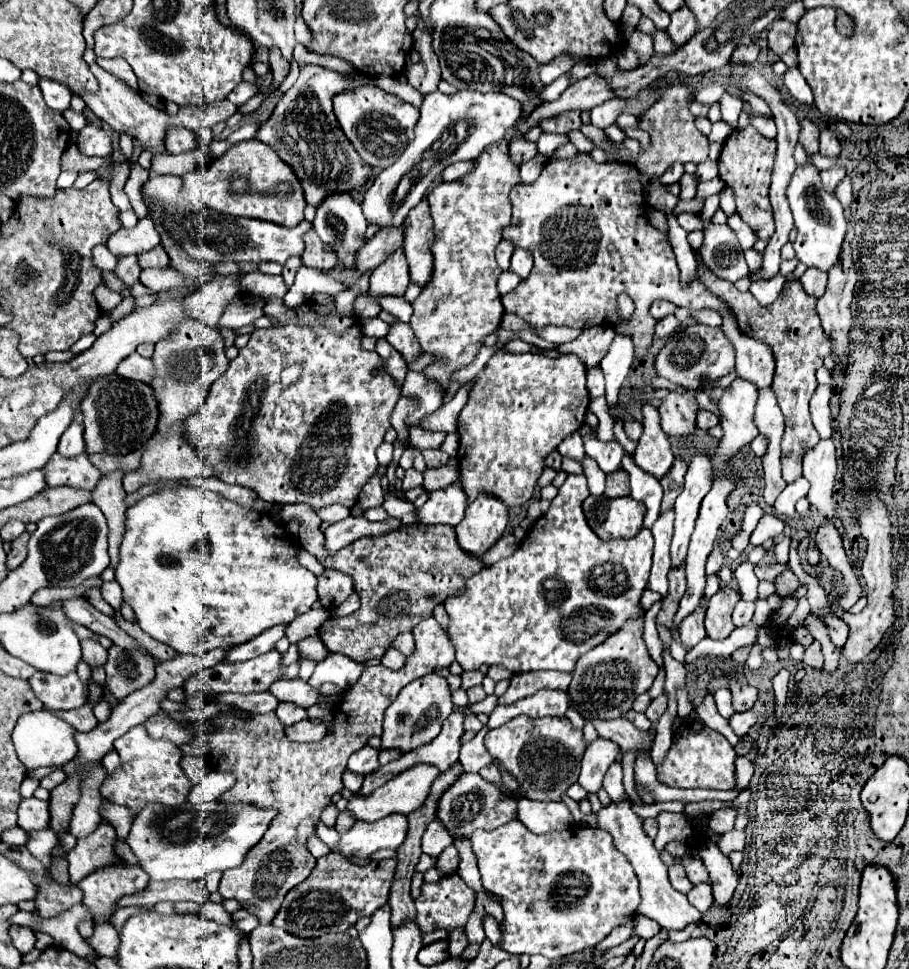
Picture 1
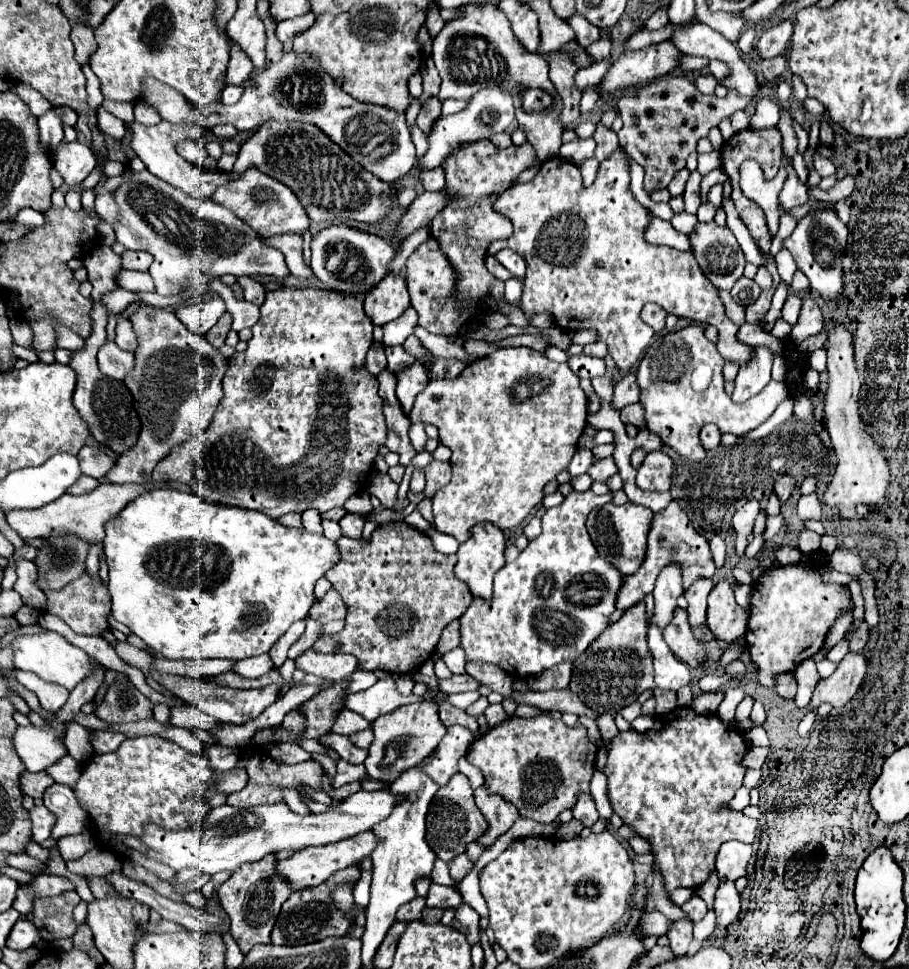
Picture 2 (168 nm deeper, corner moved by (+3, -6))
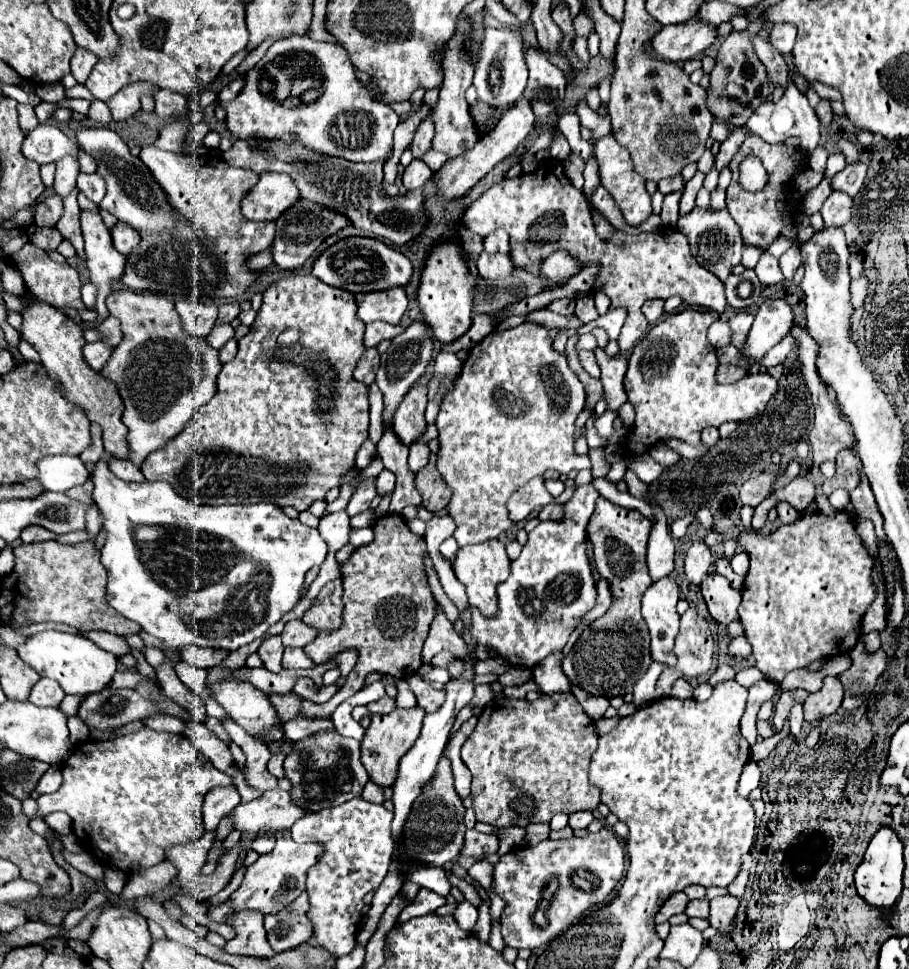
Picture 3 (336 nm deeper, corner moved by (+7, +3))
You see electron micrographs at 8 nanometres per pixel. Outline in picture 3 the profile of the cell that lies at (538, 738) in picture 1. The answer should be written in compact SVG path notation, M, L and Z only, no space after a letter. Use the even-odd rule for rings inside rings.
M544 694L536 702L498 696L482 708L476 730L462 744L462 762L472 772L474 812L480 822L500 826L526 826L528 822L550 822L558 812L594 810L600 804L600 790L588 782L588 764L596 750L598 734L594 722L584 714L572 694Z

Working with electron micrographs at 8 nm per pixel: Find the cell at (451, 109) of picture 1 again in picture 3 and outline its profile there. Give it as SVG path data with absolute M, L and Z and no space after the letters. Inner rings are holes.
M488 28L484 34L484 54L480 56L480 62L476 62L476 74L474 74L478 100L502 112L520 98L522 90L526 88L526 80L528 80L528 68L522 54L522 38L510 30Z

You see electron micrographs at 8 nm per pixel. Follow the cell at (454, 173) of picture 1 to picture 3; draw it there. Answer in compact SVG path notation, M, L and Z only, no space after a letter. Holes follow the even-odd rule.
M412 160L412 164L406 166L406 170L404 170L402 182L408 190L416 190L416 188L424 186L432 178L432 174L434 172L422 160Z

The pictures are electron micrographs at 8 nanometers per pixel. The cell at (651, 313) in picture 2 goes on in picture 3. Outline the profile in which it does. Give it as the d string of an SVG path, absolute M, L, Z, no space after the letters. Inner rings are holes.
M648 300L648 302L644 302L642 312L644 312L644 316L646 316L646 320L650 324L654 324L656 320L662 318L662 314L664 314L662 306L664 306L664 300Z

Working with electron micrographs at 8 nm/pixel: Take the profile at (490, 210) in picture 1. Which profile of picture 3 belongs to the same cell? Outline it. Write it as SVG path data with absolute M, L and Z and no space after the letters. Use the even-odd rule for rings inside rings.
M460 16L458 24L456 24L456 34L450 38L446 54L444 54L444 62L442 62L444 82L442 82L442 88L440 88L440 98L438 98L436 106L432 108L432 118L434 118L434 124L436 124L432 150L444 152L450 158L462 156L466 150L470 150L480 140L480 132L476 128L474 118L470 116L470 110L468 110L468 104L466 104L466 98L464 98L464 92L472 84L472 74L474 74L472 58L468 58L468 54L464 52L464 46L462 46L468 30L470 30L468 28L468 18Z

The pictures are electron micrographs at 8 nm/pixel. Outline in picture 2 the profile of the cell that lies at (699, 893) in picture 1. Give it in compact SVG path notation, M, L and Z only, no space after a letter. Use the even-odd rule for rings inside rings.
M692 897L690 901L686 901L686 903L682 905L682 911L684 911L692 921L700 921L700 919L706 915L708 907L706 907L706 903L704 903L700 897Z

